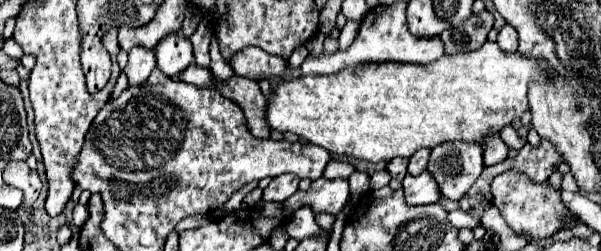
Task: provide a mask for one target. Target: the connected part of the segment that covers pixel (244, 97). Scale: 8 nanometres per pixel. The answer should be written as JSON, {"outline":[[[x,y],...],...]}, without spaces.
{"outline":[[[232,76],[230,80],[222,82],[220,94],[230,98],[230,100],[234,100],[244,110],[248,128],[256,138],[268,138],[270,136],[268,122],[264,120],[268,100],[262,94],[262,90],[260,90],[256,80],[242,78],[242,76]]]}

